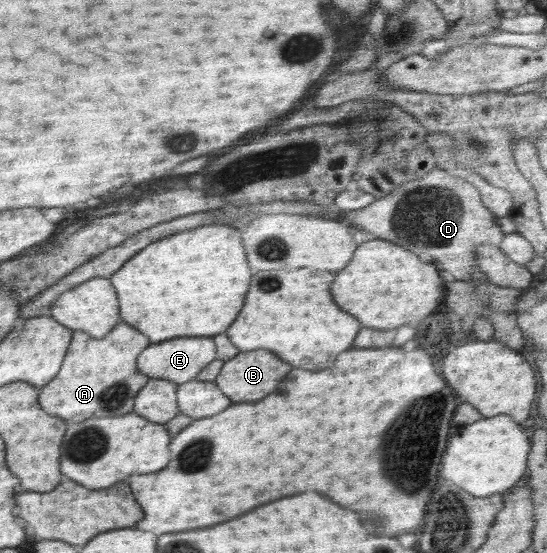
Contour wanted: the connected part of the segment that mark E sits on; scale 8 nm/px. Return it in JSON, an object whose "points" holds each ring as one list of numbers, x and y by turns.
{"points":[[176,337,158,344,150,344,137,361,137,370,149,378,166,379,177,385,190,382,202,369,216,360,213,337]]}

